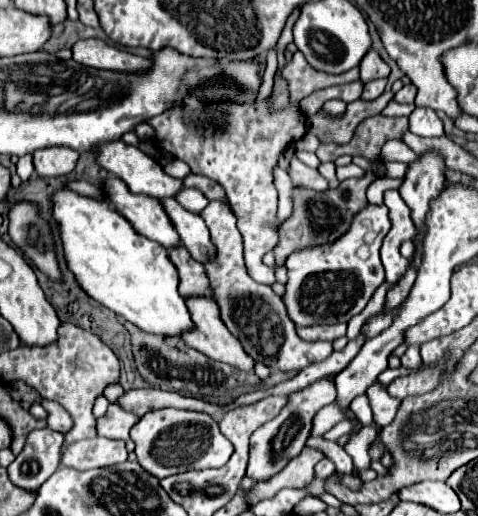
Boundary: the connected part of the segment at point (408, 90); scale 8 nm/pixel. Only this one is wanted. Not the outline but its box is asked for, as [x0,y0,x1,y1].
[394,83,418,103]

